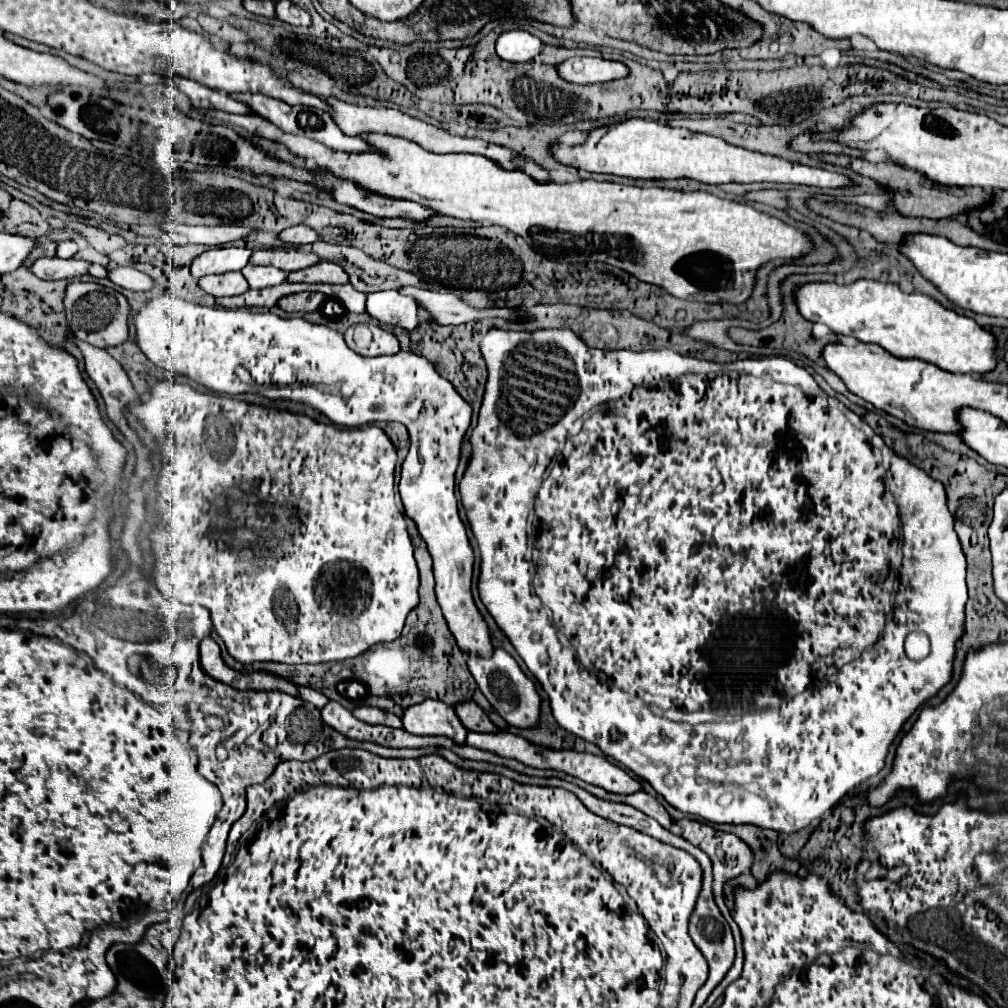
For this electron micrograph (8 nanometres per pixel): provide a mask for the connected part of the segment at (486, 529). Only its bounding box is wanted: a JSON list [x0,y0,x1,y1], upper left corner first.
[459,328,967,834]

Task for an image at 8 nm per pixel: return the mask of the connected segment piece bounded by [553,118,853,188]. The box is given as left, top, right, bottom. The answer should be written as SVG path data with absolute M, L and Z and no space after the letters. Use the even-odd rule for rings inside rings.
M629 118L611 126L597 128L589 132L589 138L581 146L565 146L563 142L553 144L553 156L573 168L603 172L627 178L643 180L675 180L691 178L703 184L753 184L753 182L777 182L777 184L797 184L797 186L817 186L817 188L847 188L853 186L851 178L845 174L829 172L823 168L805 166L779 156L769 156L753 152L741 146L733 146L721 138L695 134L687 128L673 128L653 120Z

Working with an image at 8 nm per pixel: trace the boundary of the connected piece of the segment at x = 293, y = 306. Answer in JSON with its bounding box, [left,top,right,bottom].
[279,292,325,312]

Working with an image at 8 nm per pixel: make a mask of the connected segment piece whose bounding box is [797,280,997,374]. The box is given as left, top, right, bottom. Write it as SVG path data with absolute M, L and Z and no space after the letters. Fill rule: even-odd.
M857 280L847 286L835 282L797 288L799 312L829 326L835 334L877 344L897 358L919 358L953 374L987 374L997 368L997 342L973 318L941 306L925 294L907 294L897 284Z

